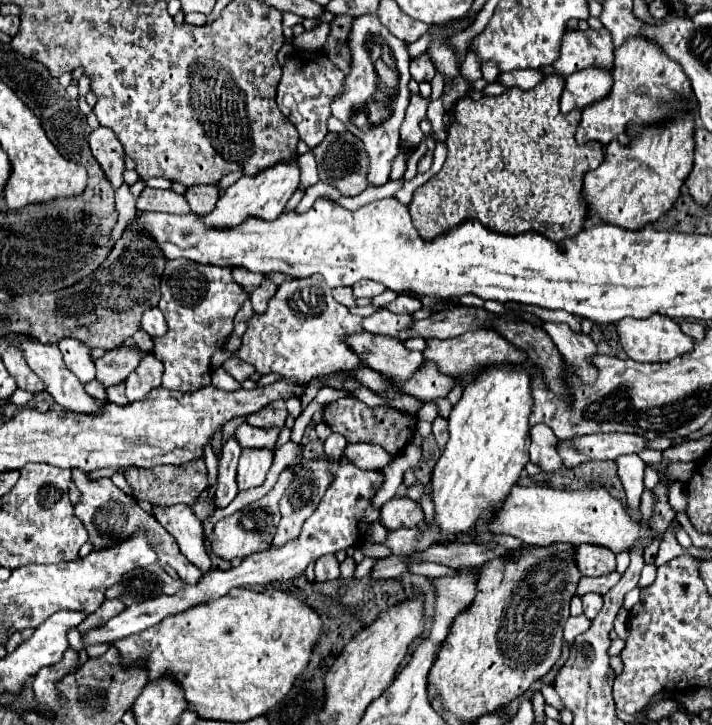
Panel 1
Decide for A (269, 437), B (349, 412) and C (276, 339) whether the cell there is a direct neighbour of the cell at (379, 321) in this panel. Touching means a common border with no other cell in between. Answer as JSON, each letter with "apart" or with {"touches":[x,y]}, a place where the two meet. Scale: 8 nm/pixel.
{"A":"apart","B":"apart","C":{"touches":[361,323]}}

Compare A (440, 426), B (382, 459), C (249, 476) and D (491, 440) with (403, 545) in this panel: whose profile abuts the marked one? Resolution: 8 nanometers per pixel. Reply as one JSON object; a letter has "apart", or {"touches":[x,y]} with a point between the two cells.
{"A":"apart","B":"apart","C":"apart","D":{"touches":[417,540]}}

